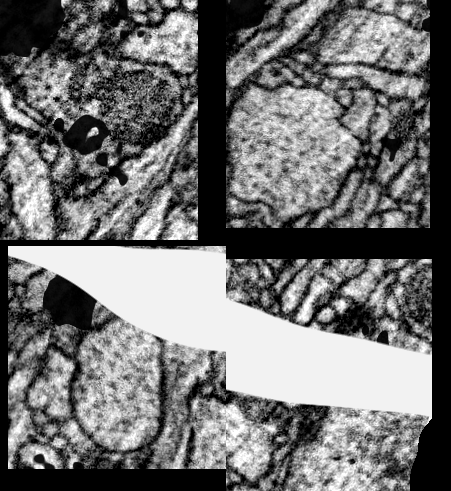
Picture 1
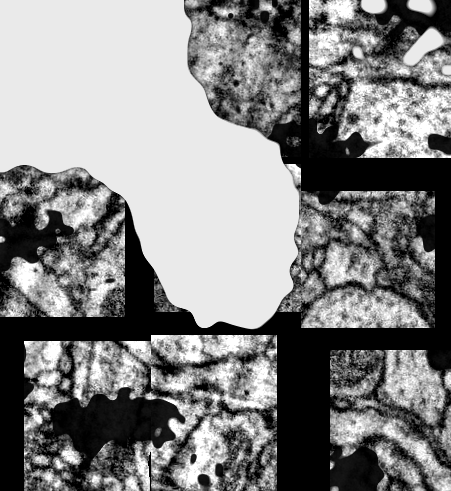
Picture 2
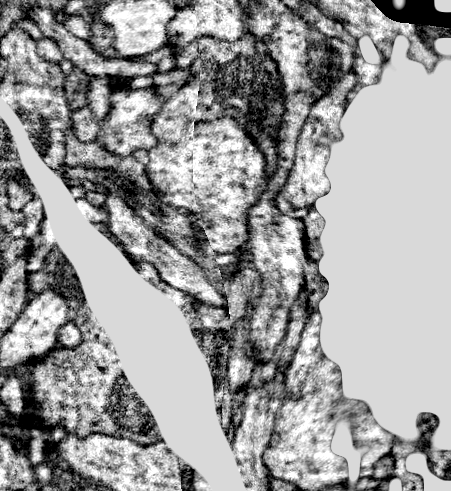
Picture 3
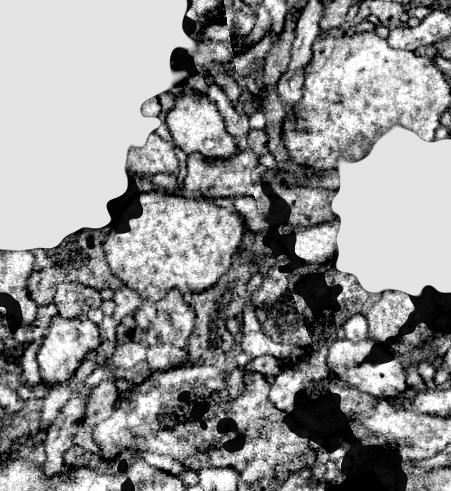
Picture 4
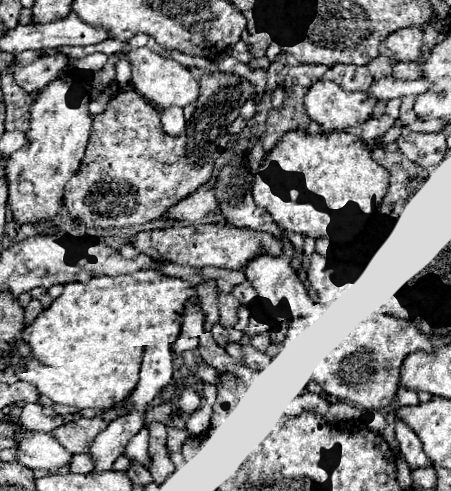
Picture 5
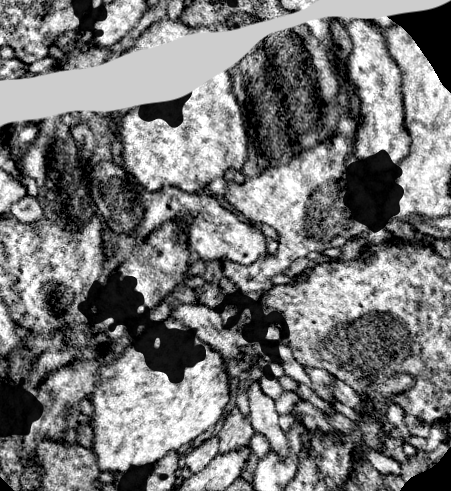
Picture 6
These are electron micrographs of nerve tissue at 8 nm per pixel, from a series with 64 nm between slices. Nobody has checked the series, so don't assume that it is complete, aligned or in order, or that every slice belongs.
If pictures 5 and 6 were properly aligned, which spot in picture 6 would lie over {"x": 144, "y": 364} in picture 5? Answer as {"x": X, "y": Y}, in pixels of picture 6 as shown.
{"x": 223, "y": 350}

